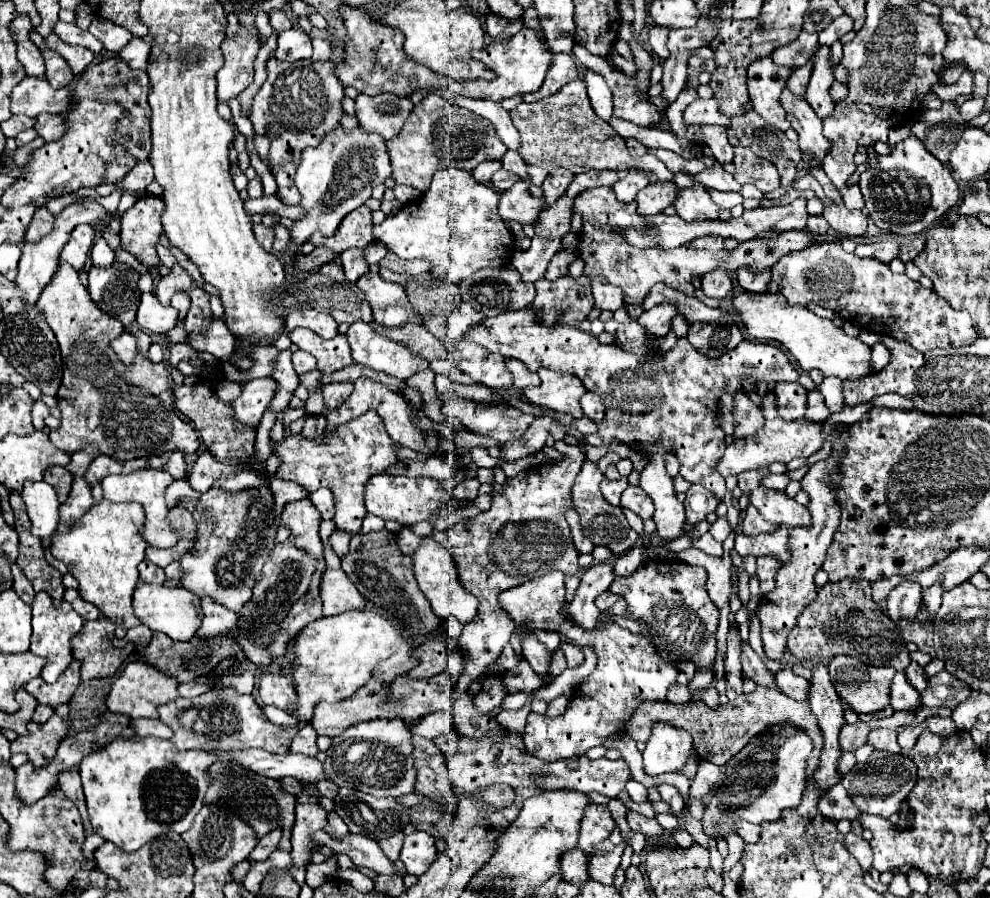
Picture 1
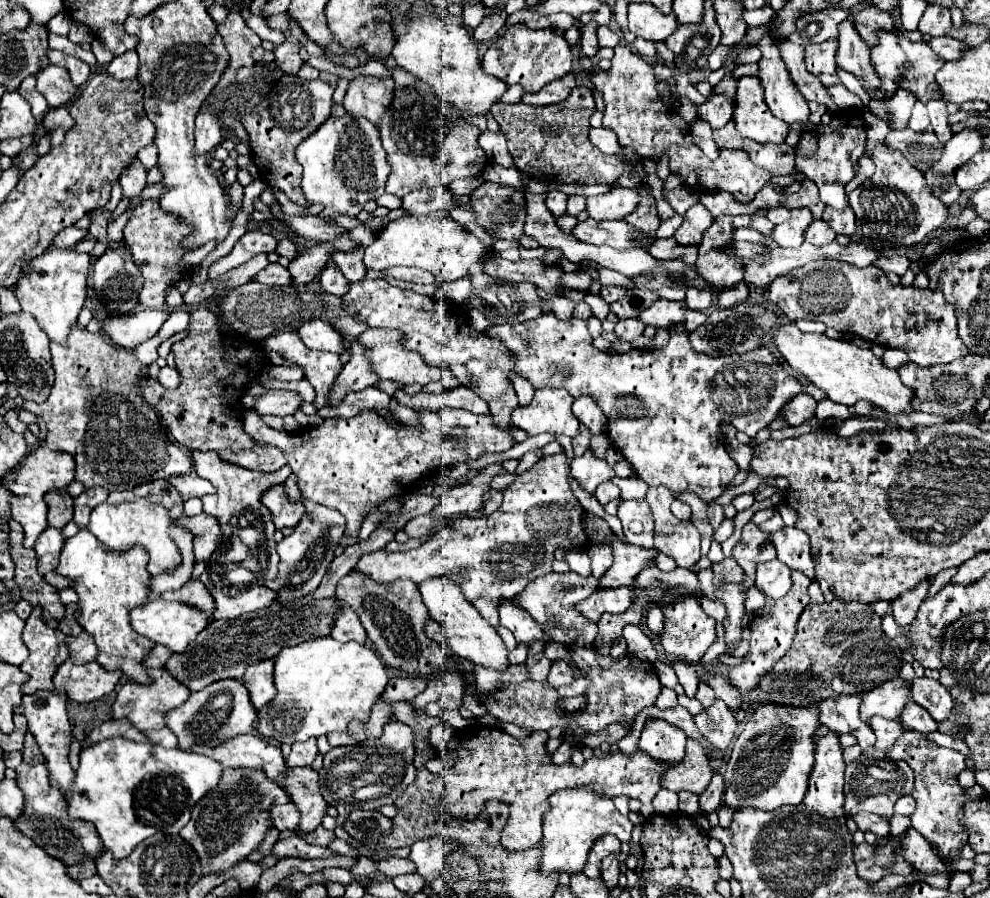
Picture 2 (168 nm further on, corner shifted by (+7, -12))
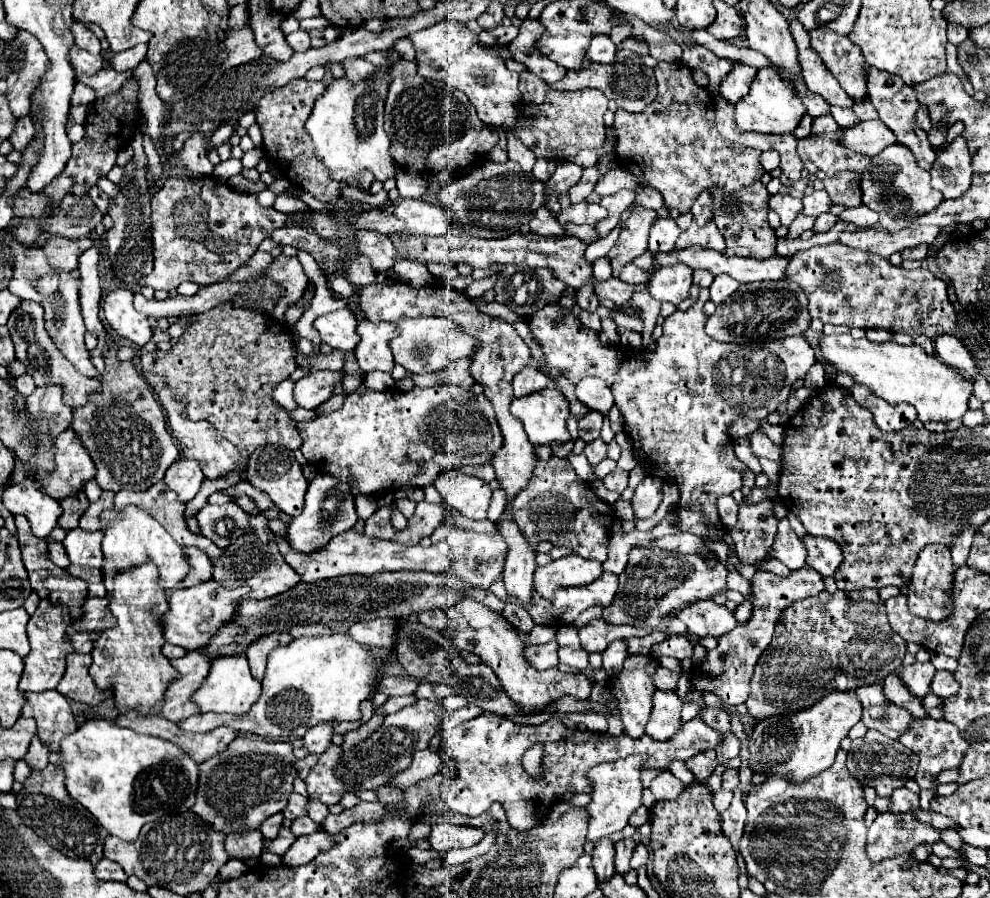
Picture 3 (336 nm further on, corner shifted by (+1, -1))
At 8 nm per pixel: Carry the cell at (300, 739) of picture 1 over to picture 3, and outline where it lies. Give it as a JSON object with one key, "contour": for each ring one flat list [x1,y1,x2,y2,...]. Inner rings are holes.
{"contour":[[321,723,321,725,311,727,303,737,305,749,309,753,317,753,317,755,327,751,331,745,331,737,333,737,333,725,335,723]]}

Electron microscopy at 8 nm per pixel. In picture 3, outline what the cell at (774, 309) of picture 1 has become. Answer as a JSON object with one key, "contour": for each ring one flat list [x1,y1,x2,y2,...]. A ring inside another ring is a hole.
{"contour":[[827,335,821,341,823,359,829,361,837,373,849,373,857,383,869,385,873,393,887,403,909,403,917,409,923,423,939,421,949,423,963,419,973,383,955,367,941,363,935,355,927,355,919,345,899,345,895,341,871,343,867,339,853,339,847,335]]}

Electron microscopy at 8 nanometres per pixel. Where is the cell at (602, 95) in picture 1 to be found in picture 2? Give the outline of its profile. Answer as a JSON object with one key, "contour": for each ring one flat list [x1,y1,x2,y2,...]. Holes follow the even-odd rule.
{"contour":[[591,128,589,140,605,154,617,154,617,150,619,150,619,142,615,138,615,132,611,132,607,128]]}

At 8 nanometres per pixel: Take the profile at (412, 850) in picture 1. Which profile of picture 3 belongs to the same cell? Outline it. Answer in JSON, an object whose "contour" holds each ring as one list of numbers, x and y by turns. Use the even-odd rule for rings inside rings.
{"contour":[[437,823,431,827,431,837,429,843,435,851,447,853,451,849,463,849,463,847,473,847,483,839,485,831,475,829,475,827,465,827,465,825,453,825,453,823]]}

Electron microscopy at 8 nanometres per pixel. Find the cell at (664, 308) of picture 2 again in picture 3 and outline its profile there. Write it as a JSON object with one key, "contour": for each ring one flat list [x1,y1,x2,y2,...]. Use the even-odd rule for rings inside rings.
{"contour":[[683,263,671,267,657,267,649,281,649,293,659,301,669,301,679,305,689,297,691,289,691,269]]}

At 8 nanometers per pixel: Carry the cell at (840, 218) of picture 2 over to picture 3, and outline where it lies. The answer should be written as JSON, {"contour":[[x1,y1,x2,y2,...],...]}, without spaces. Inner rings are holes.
{"contour":[[841,171,841,175,823,179,823,185,825,185,825,191,831,195,831,201,835,201,835,205,859,207,863,205,859,181,861,181,861,173]]}

